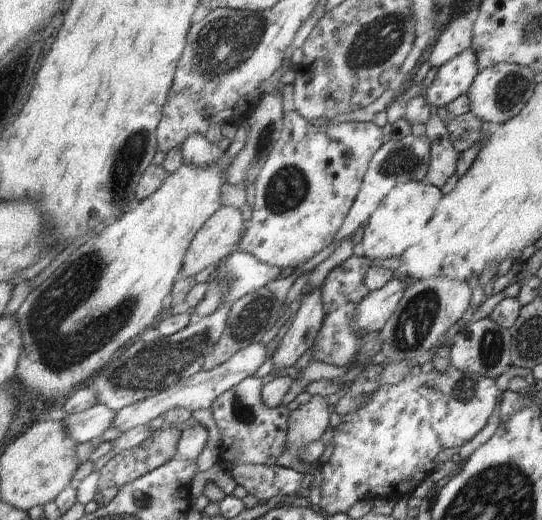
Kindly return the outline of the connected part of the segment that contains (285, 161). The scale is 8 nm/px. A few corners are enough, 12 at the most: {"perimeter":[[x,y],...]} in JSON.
{"perimeter":[[290,84],[240,247],[294,269],[331,244],[383,144],[315,128]]}

